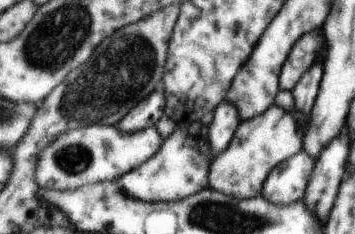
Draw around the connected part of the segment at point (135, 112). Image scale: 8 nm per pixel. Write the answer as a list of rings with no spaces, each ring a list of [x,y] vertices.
[[[158,88],[153,90],[149,96],[145,96],[144,100],[139,100],[136,107],[124,119],[118,121],[115,126],[121,132],[138,132],[143,128],[154,126],[155,122],[165,114],[165,106],[165,93],[161,88]]]

